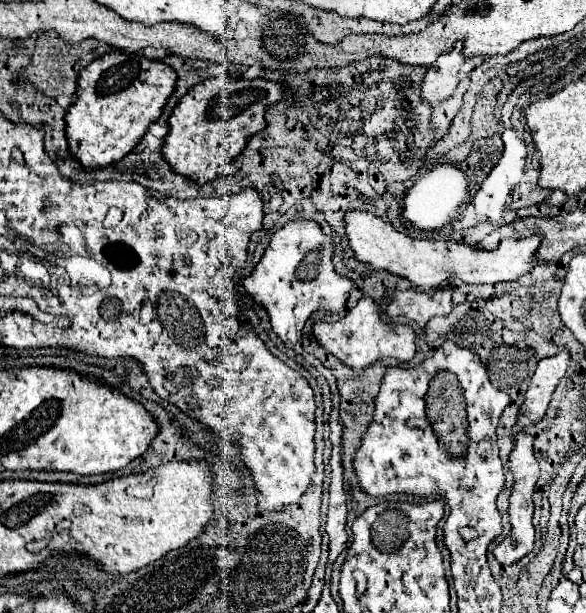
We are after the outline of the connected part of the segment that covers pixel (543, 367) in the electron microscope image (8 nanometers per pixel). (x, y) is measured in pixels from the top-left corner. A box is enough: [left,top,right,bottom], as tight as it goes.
[512,350,570,434]

